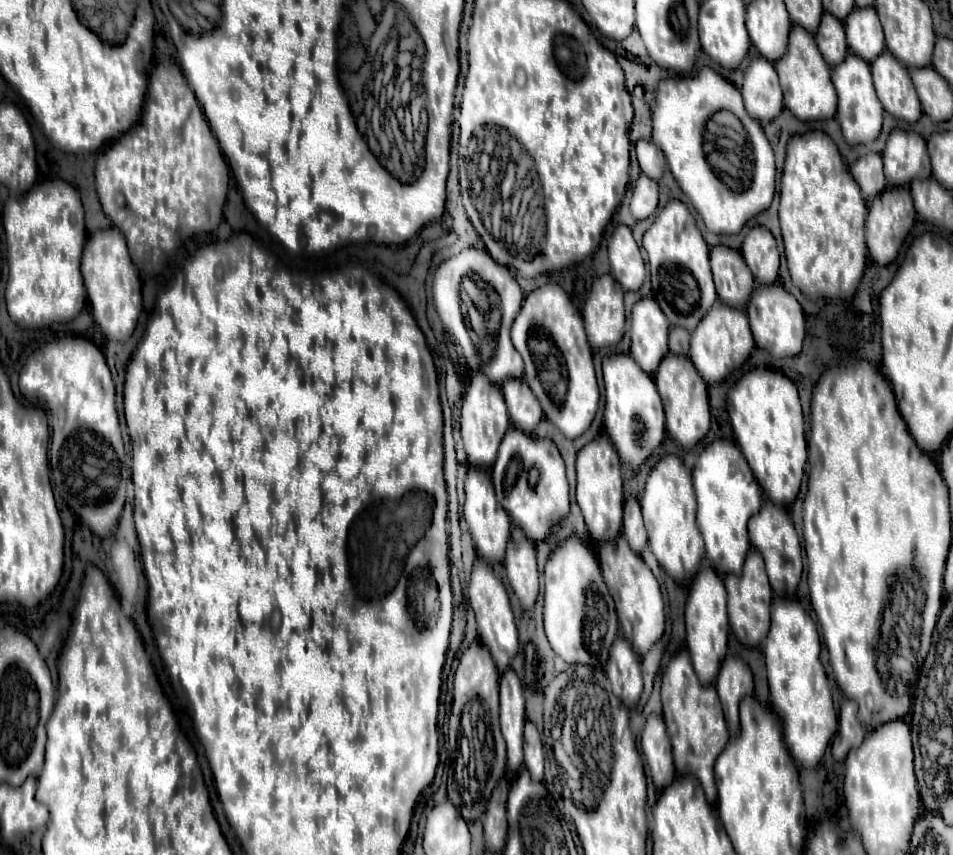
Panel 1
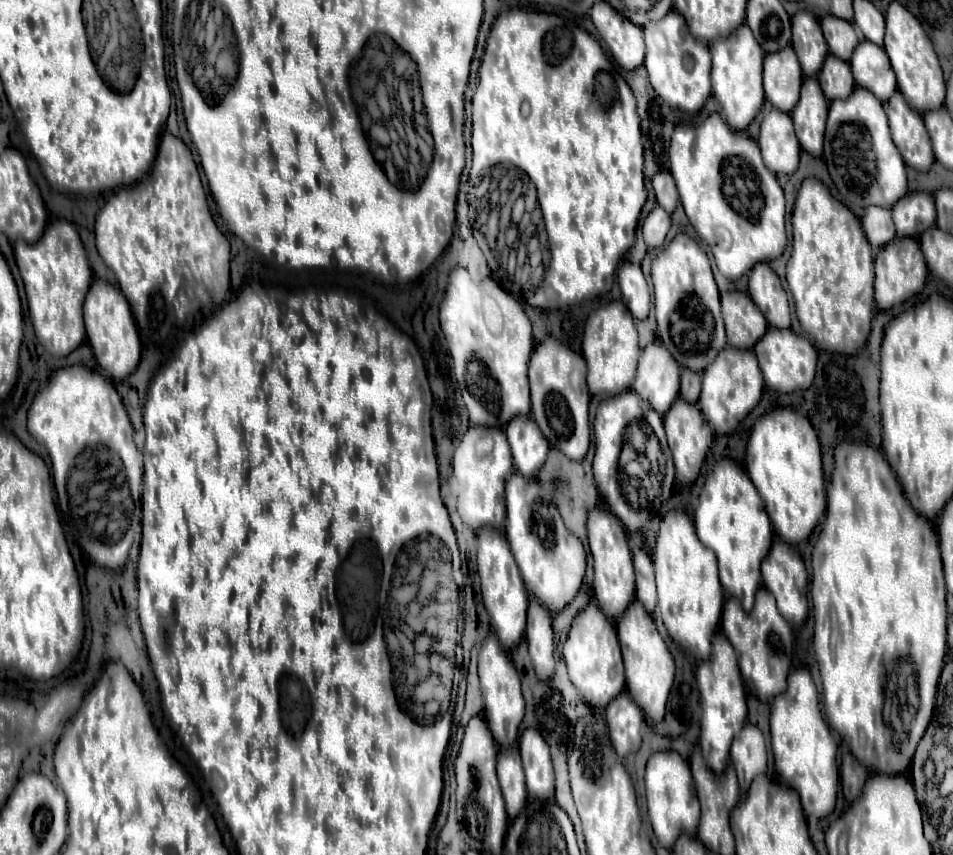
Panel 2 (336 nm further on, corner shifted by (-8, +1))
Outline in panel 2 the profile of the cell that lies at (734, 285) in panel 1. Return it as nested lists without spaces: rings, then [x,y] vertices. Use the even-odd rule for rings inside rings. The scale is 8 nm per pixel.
[[[722,293],[722,317],[726,325],[728,345],[752,349],[752,345],[766,333],[768,323],[748,293]]]

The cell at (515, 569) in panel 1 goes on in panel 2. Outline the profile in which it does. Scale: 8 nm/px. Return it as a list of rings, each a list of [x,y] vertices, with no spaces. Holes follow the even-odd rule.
[[[532,597],[528,603],[526,641],[528,641],[532,663],[536,667],[536,675],[540,679],[550,679],[554,673],[552,617],[548,617],[548,609],[544,609],[540,601],[532,601]]]

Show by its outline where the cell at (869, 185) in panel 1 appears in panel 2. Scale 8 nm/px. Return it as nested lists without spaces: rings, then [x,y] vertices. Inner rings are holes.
[[[870,205],[862,217],[862,229],[874,247],[882,247],[896,237],[896,227],[892,225],[890,209]]]

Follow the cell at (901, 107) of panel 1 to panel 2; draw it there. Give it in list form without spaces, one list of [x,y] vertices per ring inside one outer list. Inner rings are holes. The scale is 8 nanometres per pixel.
[[[896,91],[892,95],[892,101],[888,101],[886,113],[892,139],[900,149],[902,159],[918,171],[928,171],[934,161],[934,153],[920,113],[912,113],[912,109],[908,109],[908,101],[904,101],[904,95],[900,91]]]

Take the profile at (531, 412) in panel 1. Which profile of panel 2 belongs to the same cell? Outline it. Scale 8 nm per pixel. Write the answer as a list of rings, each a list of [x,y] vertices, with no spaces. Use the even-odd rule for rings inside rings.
[[[530,415],[514,417],[506,425],[506,435],[516,471],[520,471],[524,477],[536,477],[550,451],[550,445],[544,441],[544,435],[540,433],[536,421],[532,421]]]

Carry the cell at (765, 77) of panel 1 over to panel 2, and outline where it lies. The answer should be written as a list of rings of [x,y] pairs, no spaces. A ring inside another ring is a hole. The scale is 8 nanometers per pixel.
[[[766,105],[764,119],[760,123],[758,145],[762,149],[764,163],[774,173],[794,173],[798,167],[800,143],[794,135],[790,113]]]

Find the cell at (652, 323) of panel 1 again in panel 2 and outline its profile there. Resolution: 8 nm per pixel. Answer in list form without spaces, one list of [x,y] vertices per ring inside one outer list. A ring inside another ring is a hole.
[[[650,343],[642,349],[632,391],[636,391],[660,415],[670,409],[680,391],[680,365],[672,361],[664,343]]]

